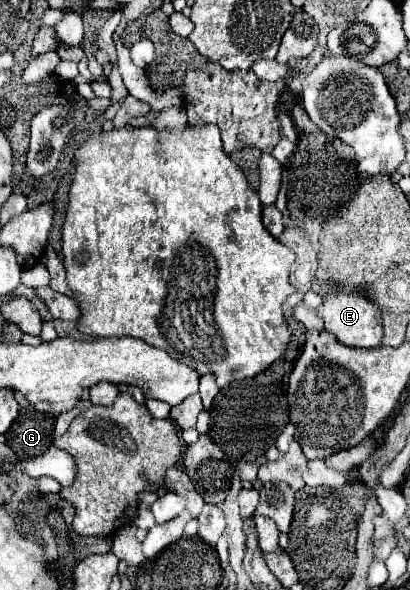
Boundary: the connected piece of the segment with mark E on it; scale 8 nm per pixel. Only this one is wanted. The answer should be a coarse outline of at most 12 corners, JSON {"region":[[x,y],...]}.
{"region":[[358,292],[328,294],[318,316],[346,346],[378,348],[382,316]]}

